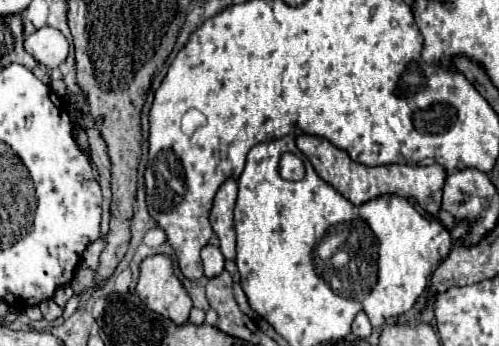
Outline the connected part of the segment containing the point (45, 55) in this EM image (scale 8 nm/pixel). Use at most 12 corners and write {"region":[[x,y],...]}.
{"region":[[54,27],[26,37],[24,49],[44,67],[68,55],[66,37]]}

